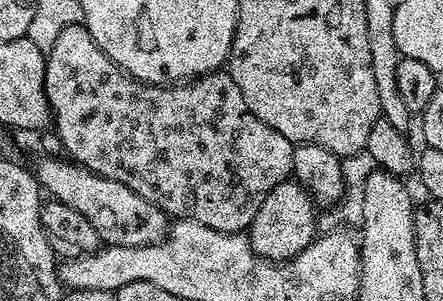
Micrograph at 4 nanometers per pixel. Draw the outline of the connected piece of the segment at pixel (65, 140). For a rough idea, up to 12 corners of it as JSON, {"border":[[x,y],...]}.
{"border":[[83,23],[44,60],[73,163],[247,232],[294,144],[227,70],[122,70]]}

